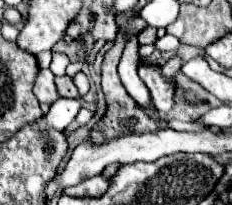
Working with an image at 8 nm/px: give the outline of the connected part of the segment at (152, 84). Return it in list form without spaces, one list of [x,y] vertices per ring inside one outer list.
[[[175,54],[165,64],[143,62],[139,66],[139,76],[147,84],[151,98],[153,98],[153,104],[157,106],[157,110],[161,114],[167,114],[173,110],[175,94],[177,94],[175,80],[177,80],[177,74],[181,70],[181,64],[183,64],[183,58],[179,54]]]

